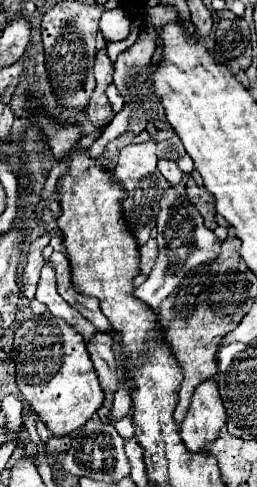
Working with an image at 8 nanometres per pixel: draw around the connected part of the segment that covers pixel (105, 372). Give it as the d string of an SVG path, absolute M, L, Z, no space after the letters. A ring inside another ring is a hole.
M98 332L92 338L92 342L88 344L88 352L90 352L90 358L94 362L100 384L104 388L104 404L96 412L98 418L104 420L104 416L108 416L108 408L112 408L112 392L116 392L116 380L120 380L118 378L118 360L116 360L116 354L114 354L112 336L104 334L104 332Z

